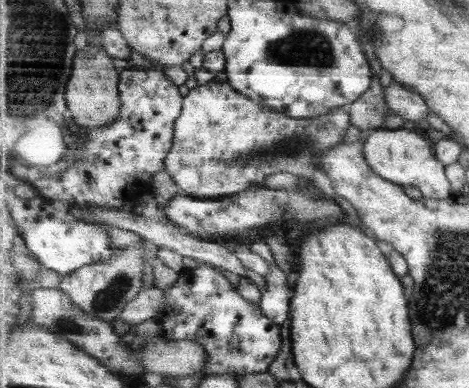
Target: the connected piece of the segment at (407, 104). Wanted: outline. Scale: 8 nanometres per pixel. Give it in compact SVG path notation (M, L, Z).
M396 80L386 88L386 96L392 111L400 115L407 125L414 127L432 114L431 106L426 99L421 99L420 93Z

